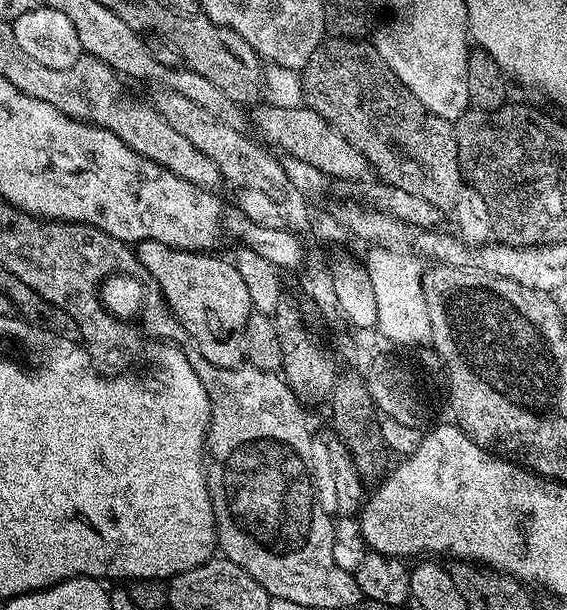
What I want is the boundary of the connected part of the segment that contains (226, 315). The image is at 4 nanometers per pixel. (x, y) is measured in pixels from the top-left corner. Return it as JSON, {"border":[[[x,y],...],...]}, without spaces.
{"border":[[[140,241],[137,242],[136,252],[138,255],[139,266],[144,270],[145,276],[153,281],[157,289],[163,292],[163,299],[166,306],[172,314],[173,320],[182,326],[182,332],[188,338],[194,340],[193,344],[200,351],[200,355],[204,355],[204,359],[208,359],[208,363],[212,363],[216,367],[224,367],[225,369],[236,369],[243,364],[244,354],[246,351],[246,324],[251,315],[250,300],[248,299],[248,287],[244,287],[244,279],[240,279],[240,271],[236,271],[233,260],[222,257],[213,257],[210,251],[195,251],[193,249],[177,249],[176,247],[168,247],[159,241]]]}

